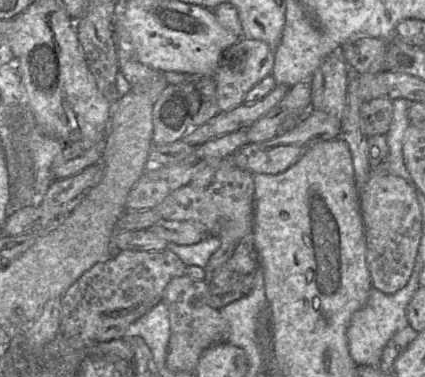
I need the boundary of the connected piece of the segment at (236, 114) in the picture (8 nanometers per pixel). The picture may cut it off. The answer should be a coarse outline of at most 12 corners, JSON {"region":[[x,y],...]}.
{"region":[[289,87],[261,101],[220,112],[181,141],[198,147],[248,128],[274,108]]}

